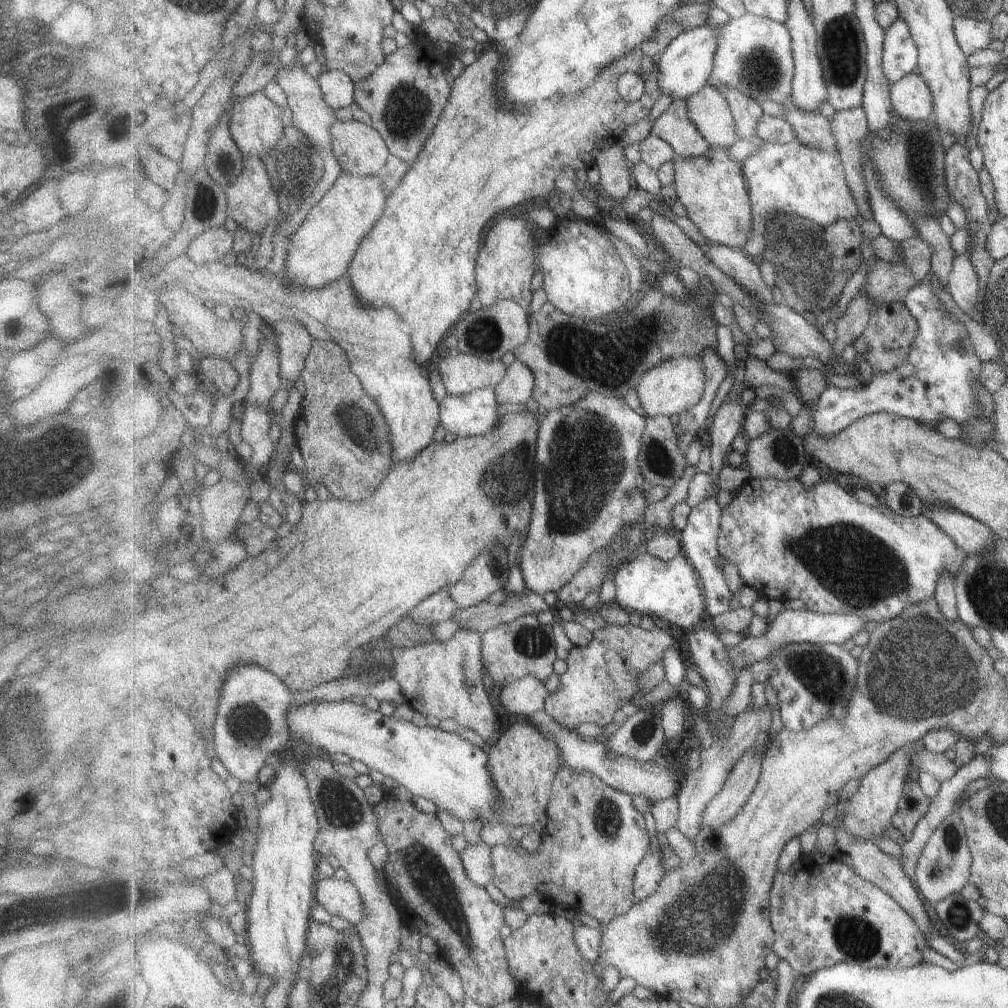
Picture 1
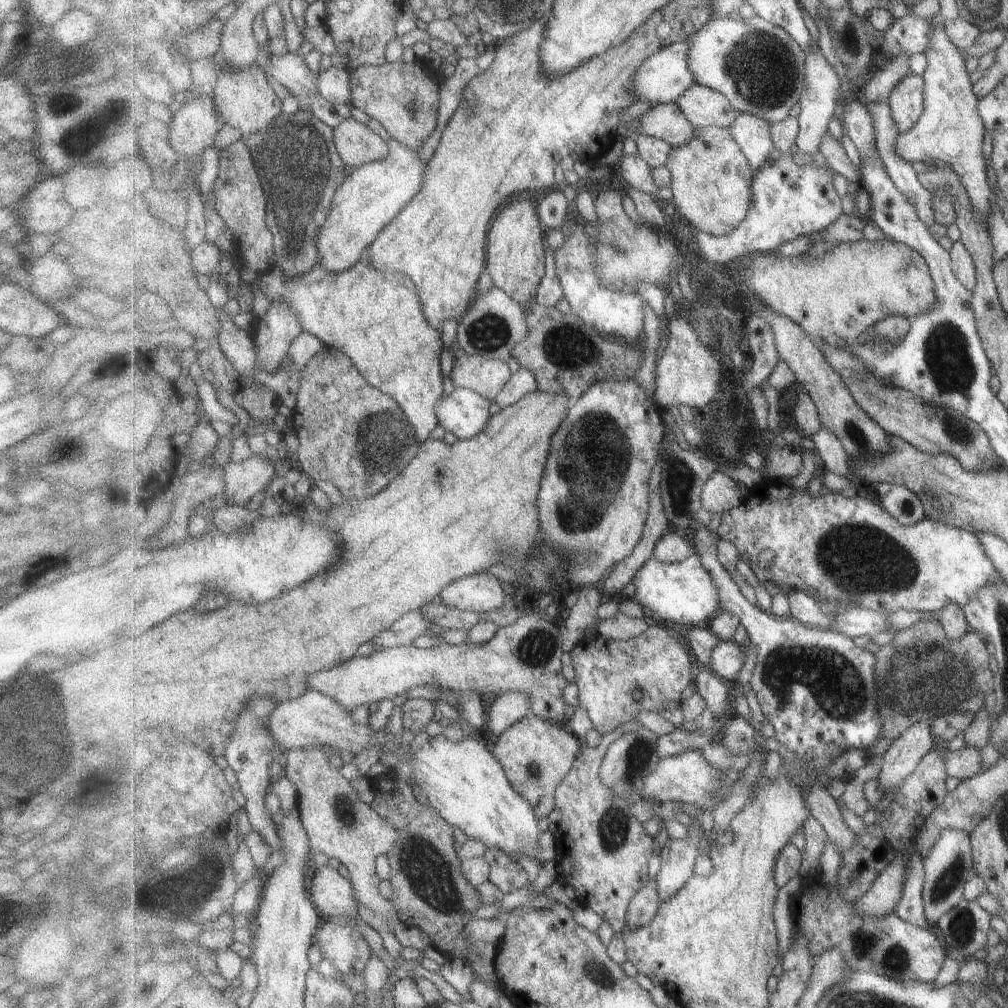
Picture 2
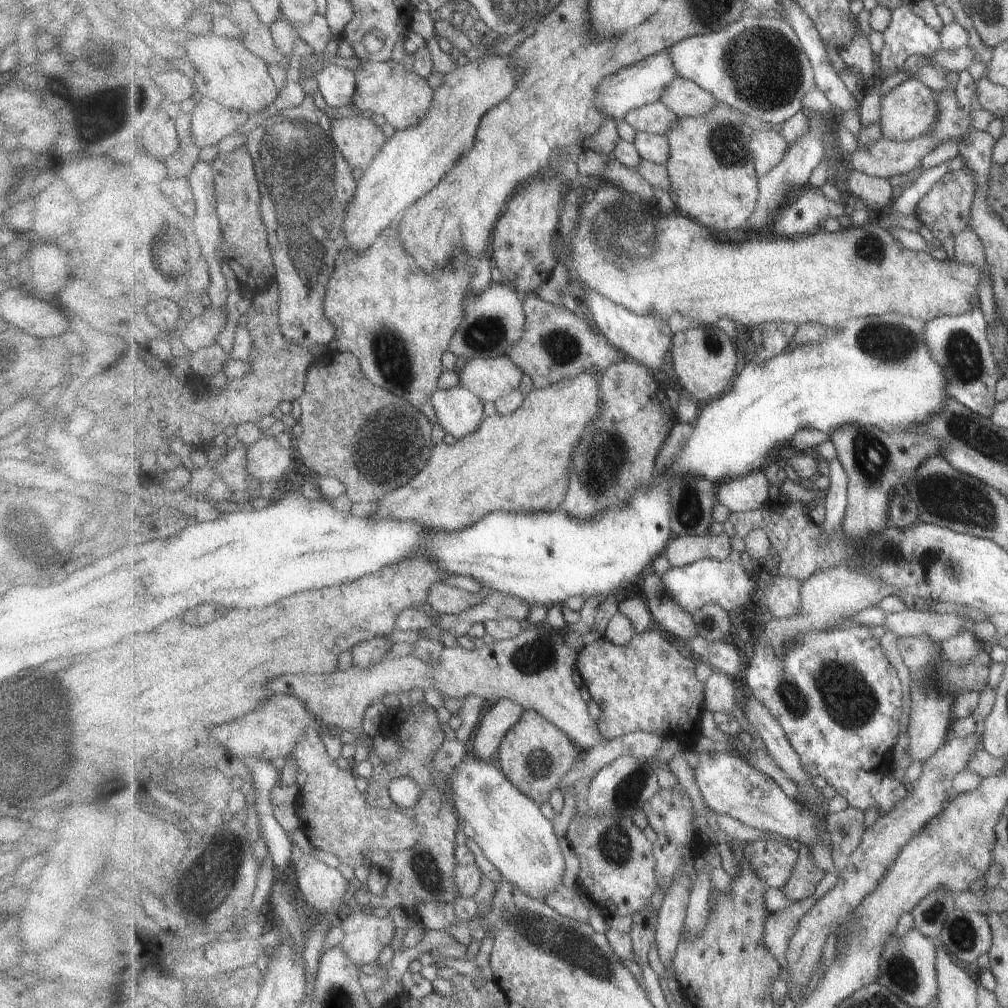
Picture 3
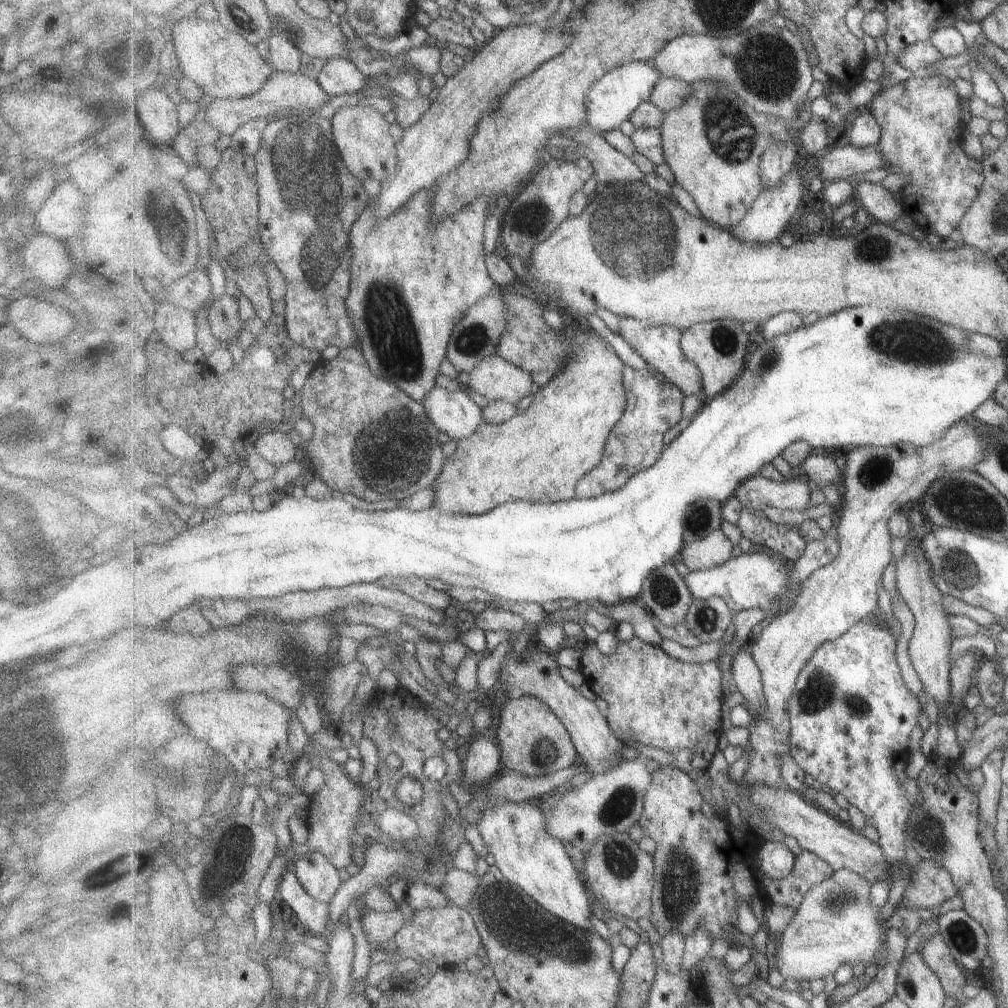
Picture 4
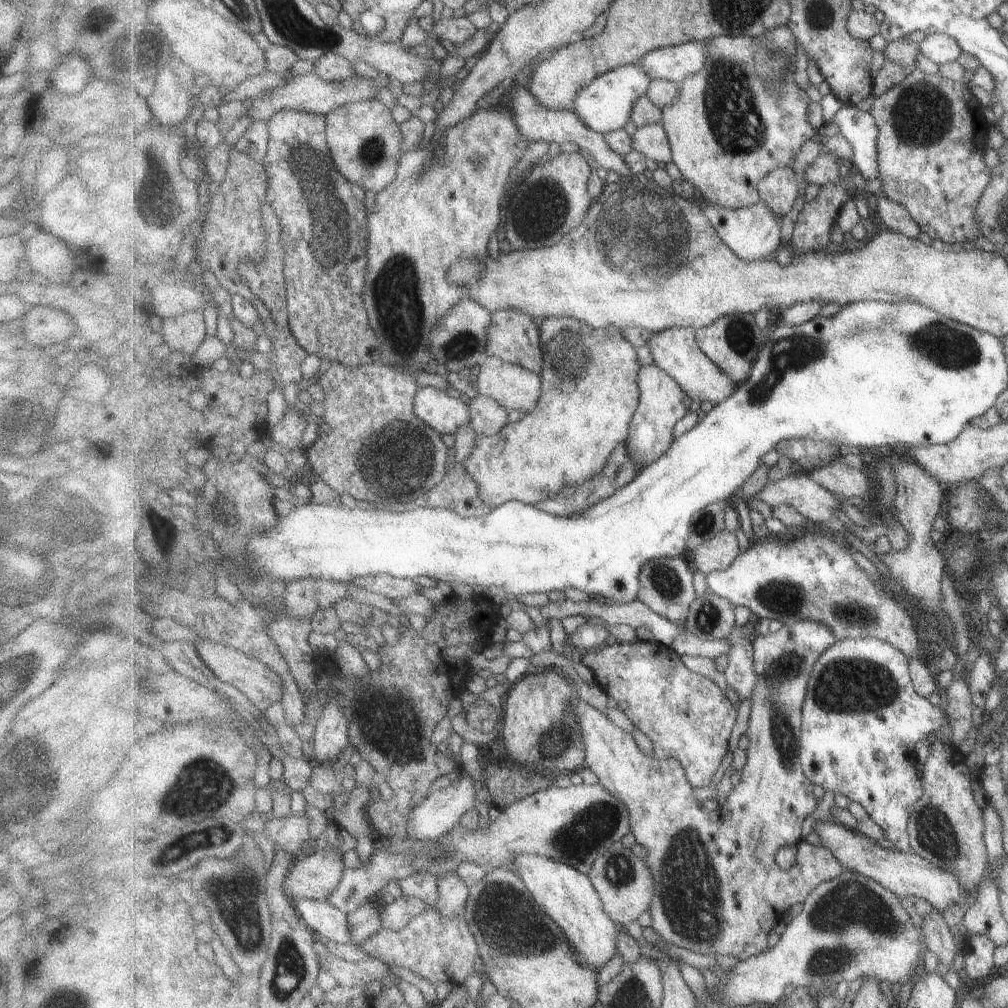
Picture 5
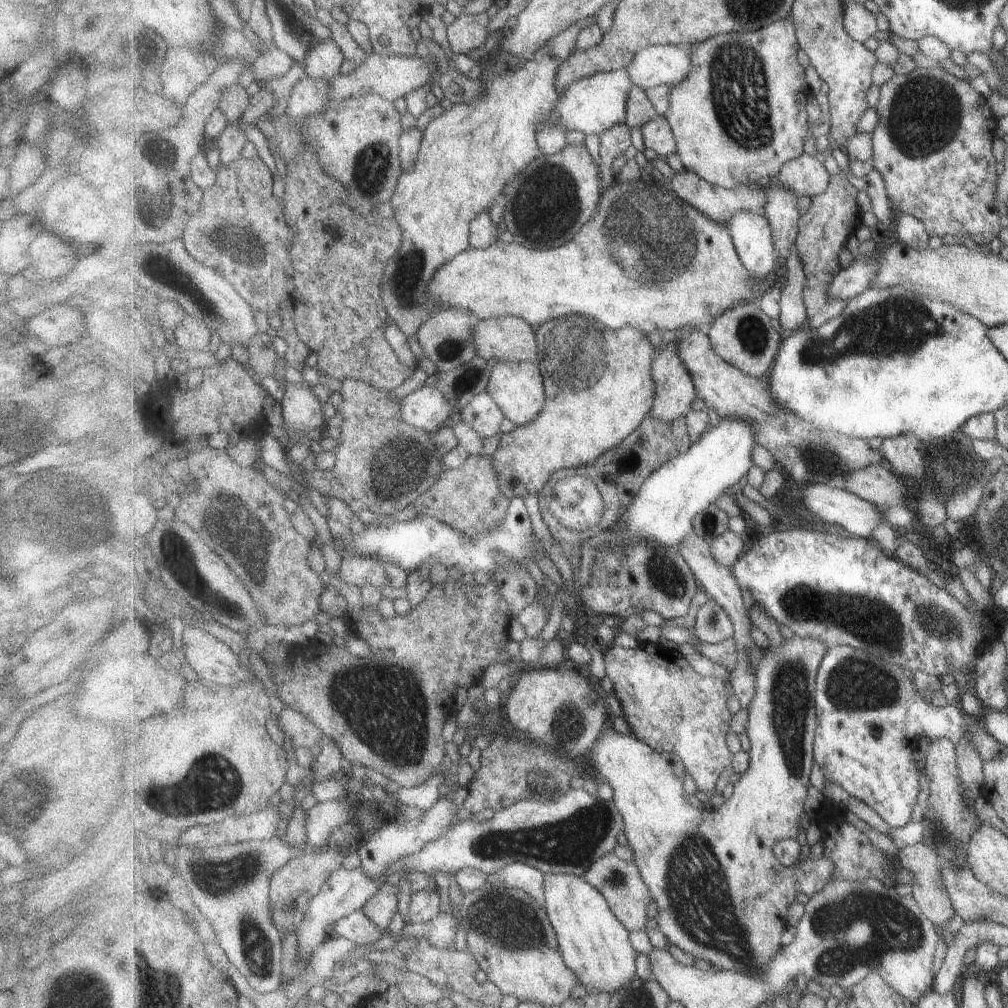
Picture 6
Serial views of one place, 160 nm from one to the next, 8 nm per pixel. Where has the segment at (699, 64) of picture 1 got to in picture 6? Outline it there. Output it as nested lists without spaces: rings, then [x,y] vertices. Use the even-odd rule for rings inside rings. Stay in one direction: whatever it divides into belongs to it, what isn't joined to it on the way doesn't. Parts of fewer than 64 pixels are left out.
[[[626,67],[582,78],[558,98],[554,107],[556,118],[565,131],[578,130],[585,135],[600,135],[616,124],[625,123],[628,96],[633,87]]]

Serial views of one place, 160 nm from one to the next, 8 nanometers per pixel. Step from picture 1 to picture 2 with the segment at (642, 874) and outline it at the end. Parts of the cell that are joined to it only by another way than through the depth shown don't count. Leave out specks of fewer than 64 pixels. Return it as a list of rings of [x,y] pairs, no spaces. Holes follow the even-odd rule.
[[[646,880],[641,892],[633,897],[627,914],[627,926],[630,929],[638,929],[649,924],[657,916],[659,908],[658,883]]]

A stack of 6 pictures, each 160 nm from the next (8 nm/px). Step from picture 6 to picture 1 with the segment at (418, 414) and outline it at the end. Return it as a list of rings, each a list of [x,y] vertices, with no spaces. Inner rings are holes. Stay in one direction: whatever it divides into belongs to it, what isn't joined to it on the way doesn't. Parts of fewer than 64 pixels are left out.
[[[483,387],[464,395],[448,395],[440,402],[440,424],[457,437],[488,433],[503,416],[499,416],[496,389]]]

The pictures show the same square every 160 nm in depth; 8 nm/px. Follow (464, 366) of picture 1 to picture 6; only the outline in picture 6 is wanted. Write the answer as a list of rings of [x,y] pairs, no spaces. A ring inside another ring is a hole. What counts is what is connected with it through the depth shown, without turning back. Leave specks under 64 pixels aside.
[[[506,360],[494,362],[486,391],[493,396],[497,405],[504,411],[504,416],[516,427],[534,422],[542,414],[548,402],[547,392],[544,388],[544,375],[537,362]]]

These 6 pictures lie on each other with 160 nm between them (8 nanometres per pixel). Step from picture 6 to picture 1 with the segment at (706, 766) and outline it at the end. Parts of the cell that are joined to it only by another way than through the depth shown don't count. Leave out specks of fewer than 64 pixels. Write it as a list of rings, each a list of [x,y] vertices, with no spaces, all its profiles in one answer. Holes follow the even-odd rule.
[[[633,623],[625,626],[607,624],[605,628],[593,633],[592,641],[588,645],[583,647],[573,646],[569,650],[565,659],[566,671],[559,676],[560,688],[557,692],[548,696],[545,709],[554,719],[568,729],[575,729],[581,723],[607,726],[609,722],[613,722],[617,712],[633,700],[635,694],[643,696],[640,692],[639,674],[651,665],[661,663],[668,649],[679,650],[675,638],[669,632],[665,632],[664,624],[658,623],[651,630],[644,630]]]

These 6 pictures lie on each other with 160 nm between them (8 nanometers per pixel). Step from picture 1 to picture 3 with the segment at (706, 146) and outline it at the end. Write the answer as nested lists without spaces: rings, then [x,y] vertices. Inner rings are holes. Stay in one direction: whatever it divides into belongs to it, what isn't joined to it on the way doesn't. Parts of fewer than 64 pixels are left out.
[[[659,100],[633,109],[624,119],[637,131],[665,135],[676,125],[678,118],[675,112]]]

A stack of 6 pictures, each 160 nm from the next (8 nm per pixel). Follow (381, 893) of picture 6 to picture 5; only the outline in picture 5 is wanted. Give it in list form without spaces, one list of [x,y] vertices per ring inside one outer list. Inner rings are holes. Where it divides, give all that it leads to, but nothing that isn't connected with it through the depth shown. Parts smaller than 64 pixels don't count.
[[[375,899],[364,904],[360,909],[348,914],[348,921],[352,930],[351,944],[358,945],[383,929],[383,906]]]

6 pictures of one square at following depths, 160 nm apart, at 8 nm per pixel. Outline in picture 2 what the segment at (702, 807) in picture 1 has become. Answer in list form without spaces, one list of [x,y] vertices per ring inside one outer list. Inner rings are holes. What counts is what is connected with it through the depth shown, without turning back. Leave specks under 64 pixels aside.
[[[734,715],[727,726],[724,727],[718,740],[736,755],[747,754],[757,748],[755,733],[755,730],[745,718]],[[698,818],[693,820],[696,825],[688,827],[690,832],[687,838],[670,840],[659,854],[662,860],[657,874],[660,904],[677,895],[694,875],[699,843],[704,832]]]

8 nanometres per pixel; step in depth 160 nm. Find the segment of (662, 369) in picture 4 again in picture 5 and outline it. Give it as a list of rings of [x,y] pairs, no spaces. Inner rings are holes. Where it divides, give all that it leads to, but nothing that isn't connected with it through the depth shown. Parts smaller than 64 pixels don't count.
[[[675,326],[660,333],[653,333],[645,345],[650,348],[653,362],[670,374],[693,401],[708,400],[713,406],[720,405],[740,388],[739,383],[721,370],[721,367],[700,349],[694,328]]]

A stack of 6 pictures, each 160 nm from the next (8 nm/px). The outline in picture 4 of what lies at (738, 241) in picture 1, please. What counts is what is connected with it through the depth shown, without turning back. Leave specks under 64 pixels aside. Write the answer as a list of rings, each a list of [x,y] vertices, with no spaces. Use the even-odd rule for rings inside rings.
[[[709,79],[697,81],[692,84],[691,96],[689,96],[681,106],[666,112],[660,129],[662,130],[666,163],[671,168],[676,182],[679,183],[693,199],[695,199],[697,206],[701,209],[701,212],[707,220],[711,221],[713,224],[717,224],[719,227],[725,227],[726,229],[731,230],[731,228],[738,225],[743,220],[743,217],[748,213],[748,210],[752,208],[753,202],[755,202],[757,198],[760,197],[760,194],[764,192],[765,186],[760,175],[760,164],[763,153],[773,143],[789,141],[790,139],[795,139],[799,143],[798,135],[803,126],[805,126],[805,124],[799,121],[798,118],[797,120],[791,119],[788,121],[781,117],[760,113],[754,106],[751,106],[746,100],[743,100],[736,92],[733,92],[733,90],[725,83],[717,83],[714,82],[713,79]]]

